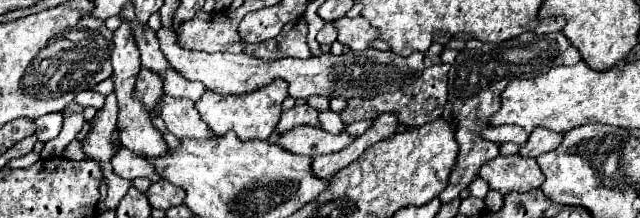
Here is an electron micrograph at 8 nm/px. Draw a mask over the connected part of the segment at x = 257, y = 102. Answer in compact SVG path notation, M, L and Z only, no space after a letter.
M278 80L270 82L268 86L256 90L254 94L242 94L242 96L220 96L212 90L208 90L198 102L196 108L202 116L202 120L212 128L216 136L236 132L240 140L268 140L270 134L276 130L282 114L282 102L288 98L288 82Z

